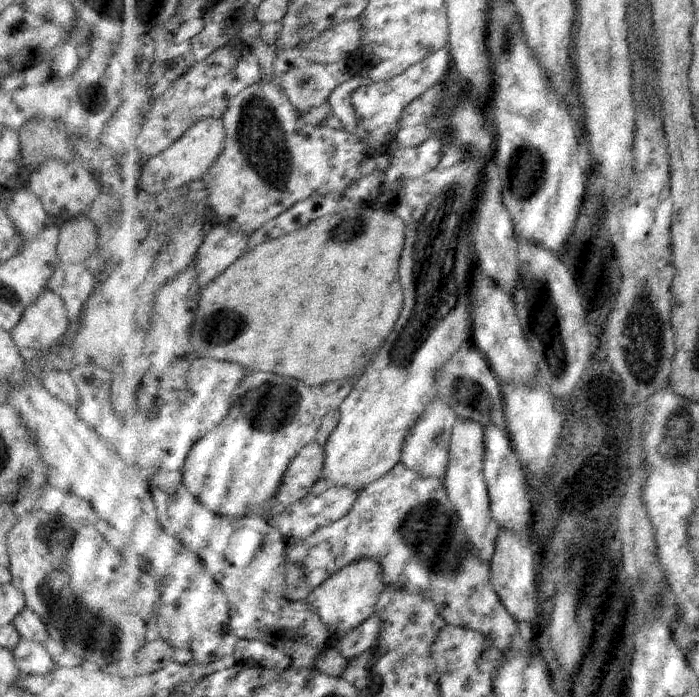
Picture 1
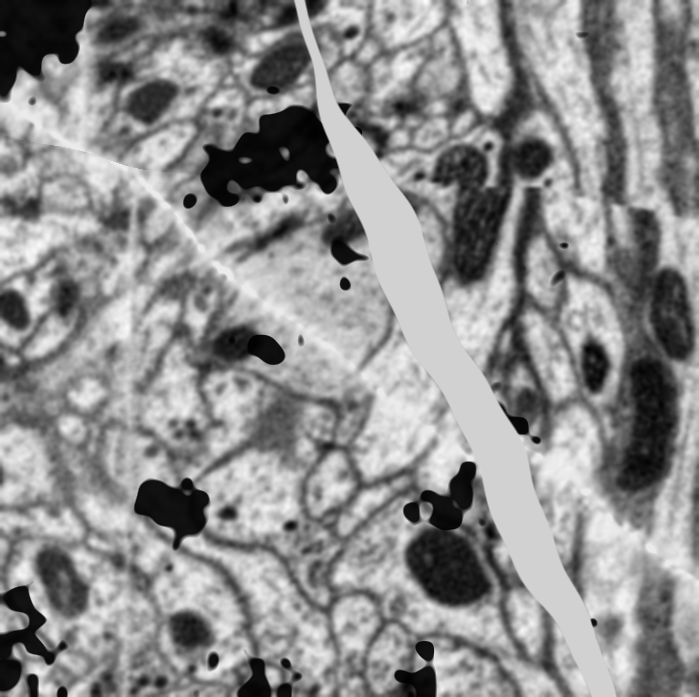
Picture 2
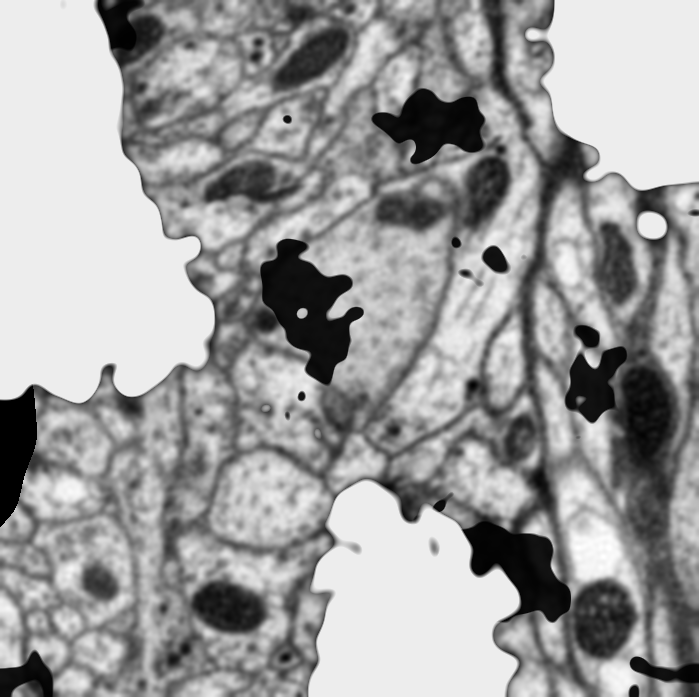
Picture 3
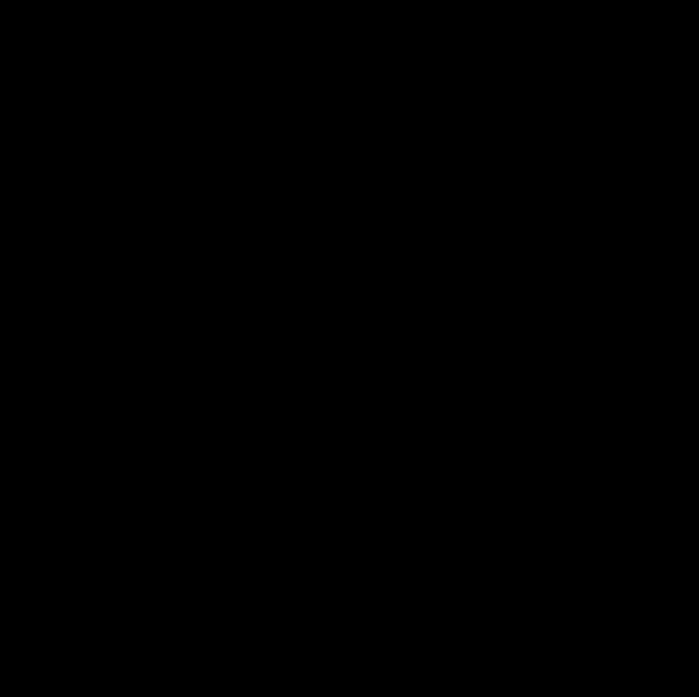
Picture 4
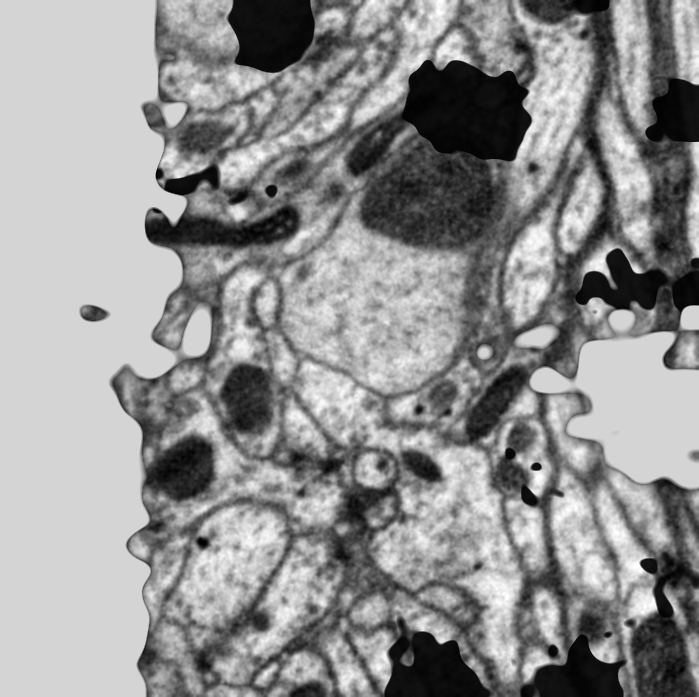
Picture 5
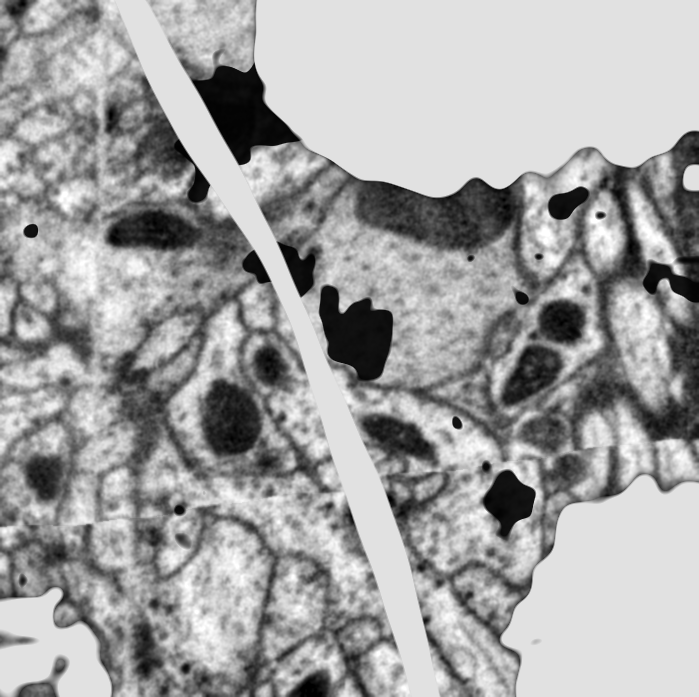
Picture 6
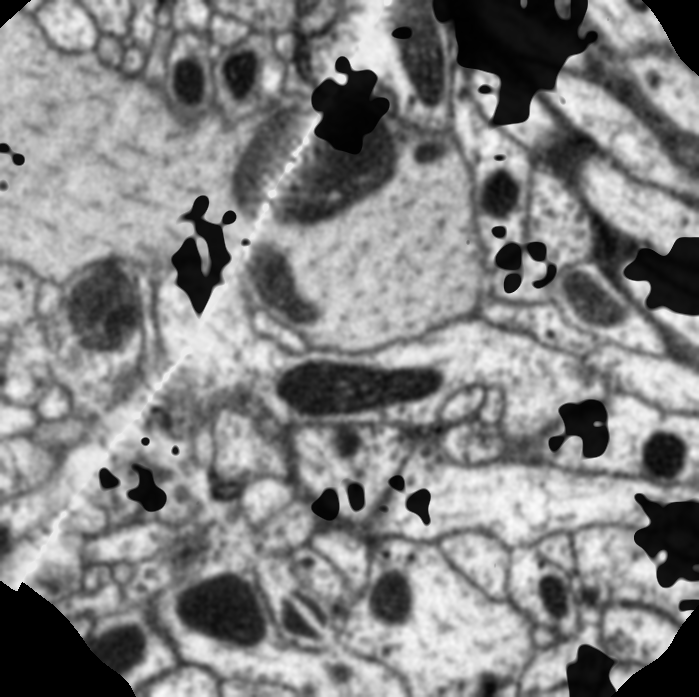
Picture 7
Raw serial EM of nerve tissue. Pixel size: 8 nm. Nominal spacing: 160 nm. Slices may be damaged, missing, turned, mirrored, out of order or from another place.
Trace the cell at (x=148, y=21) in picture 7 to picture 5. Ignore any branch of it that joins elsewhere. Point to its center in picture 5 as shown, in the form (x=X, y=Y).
(x=379, y=10)

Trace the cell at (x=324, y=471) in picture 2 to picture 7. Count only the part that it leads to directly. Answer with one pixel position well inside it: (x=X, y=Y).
(x=468, y=402)

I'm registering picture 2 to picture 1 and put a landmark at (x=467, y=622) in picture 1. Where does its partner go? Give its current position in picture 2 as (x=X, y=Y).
(x=465, y=641)

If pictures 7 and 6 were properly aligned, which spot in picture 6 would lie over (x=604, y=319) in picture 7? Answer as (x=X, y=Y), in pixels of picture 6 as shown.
(x=590, y=487)

